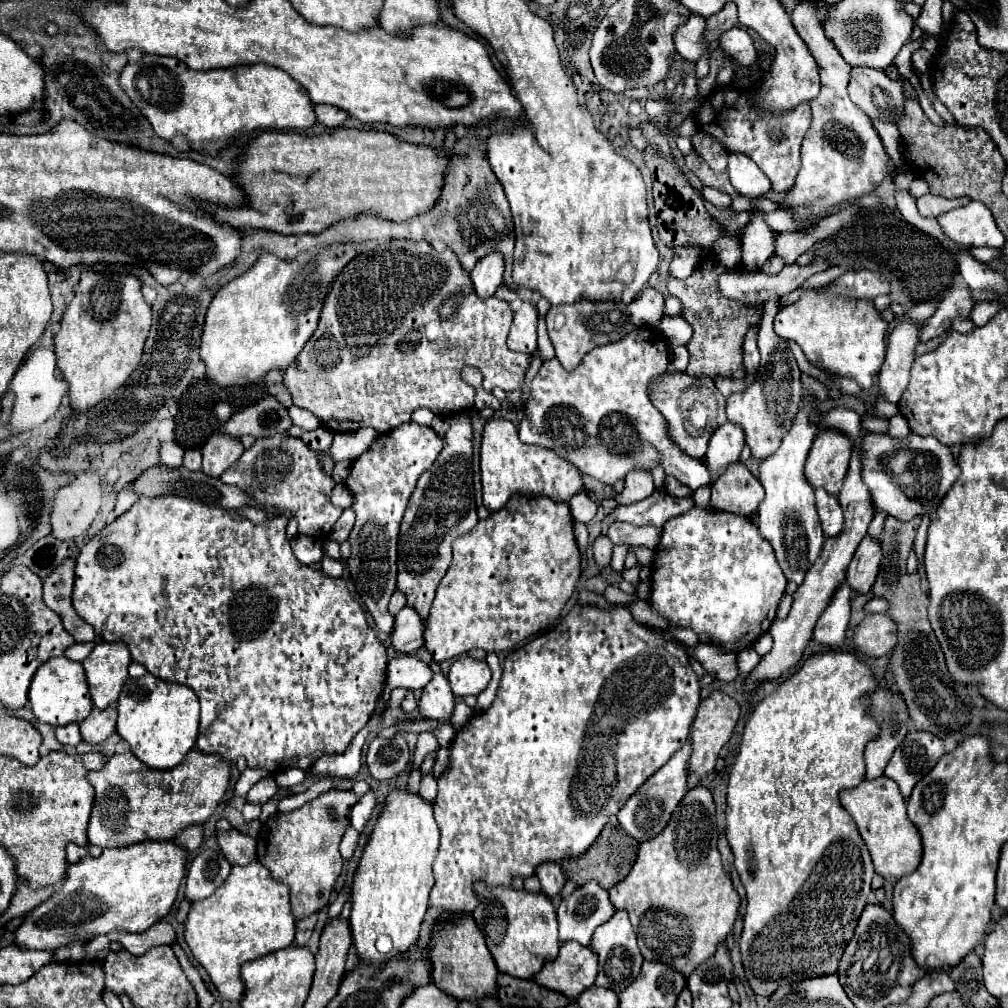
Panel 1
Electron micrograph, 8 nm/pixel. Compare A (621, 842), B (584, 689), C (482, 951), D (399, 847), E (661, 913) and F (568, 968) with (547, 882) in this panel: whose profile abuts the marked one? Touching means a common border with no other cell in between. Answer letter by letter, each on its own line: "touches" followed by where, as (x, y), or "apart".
A: touches (562, 872)
B: touches (545, 862)
C: apart
D: apart
E: apart
F: apart

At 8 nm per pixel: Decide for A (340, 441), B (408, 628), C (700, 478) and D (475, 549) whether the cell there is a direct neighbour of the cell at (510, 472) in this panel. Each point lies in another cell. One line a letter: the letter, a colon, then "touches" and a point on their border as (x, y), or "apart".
A: apart
B: apart
C: touches (549, 450)
D: touches (530, 495)

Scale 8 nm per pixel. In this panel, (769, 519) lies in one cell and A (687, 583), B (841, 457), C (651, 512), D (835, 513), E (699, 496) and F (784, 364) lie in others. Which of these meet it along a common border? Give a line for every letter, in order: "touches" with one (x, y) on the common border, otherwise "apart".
A: touches (773, 552)
B: touches (805, 463)
C: apart
D: touches (817, 515)
E: apart
F: touches (786, 431)

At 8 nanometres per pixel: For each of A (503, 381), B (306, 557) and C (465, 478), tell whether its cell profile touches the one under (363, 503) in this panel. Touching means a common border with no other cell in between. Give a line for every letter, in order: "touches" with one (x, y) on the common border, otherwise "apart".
A: touches (395, 427)
B: apart
C: touches (405, 511)

